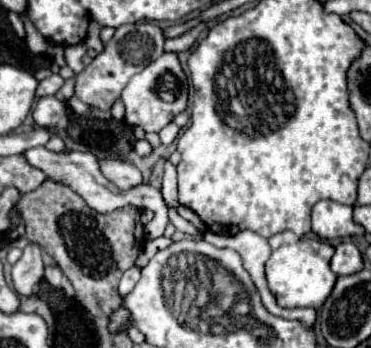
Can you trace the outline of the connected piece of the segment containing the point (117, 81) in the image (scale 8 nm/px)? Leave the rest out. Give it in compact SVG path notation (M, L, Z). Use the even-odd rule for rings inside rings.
M154 23L120 25L114 37L104 45L104 51L98 53L98 57L82 73L76 75L74 95L92 109L110 111L130 77L140 73L148 63L152 63L164 53L164 41L164 31Z

